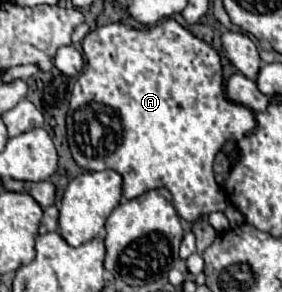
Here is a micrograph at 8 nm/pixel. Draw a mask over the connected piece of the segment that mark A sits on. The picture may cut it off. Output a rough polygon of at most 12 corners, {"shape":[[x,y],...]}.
{"shape":[[174,18],[86,34],[68,144],[128,200],[224,212],[252,132],[220,54]]}

